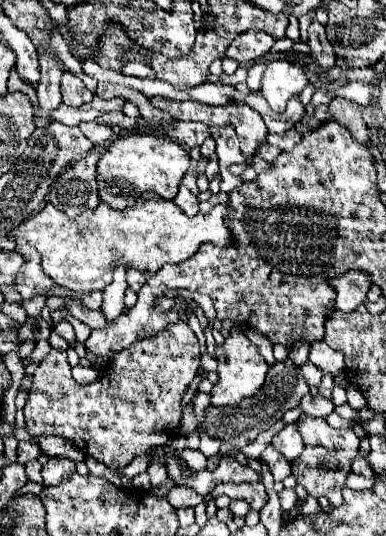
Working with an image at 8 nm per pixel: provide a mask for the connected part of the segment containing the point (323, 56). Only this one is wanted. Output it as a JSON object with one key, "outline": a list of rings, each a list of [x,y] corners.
{"outline":[[[311,21],[311,25],[309,25],[309,47],[311,47],[311,57],[321,67],[333,67],[335,65],[335,53],[333,53],[331,43],[327,41],[325,27],[317,21]]]}

